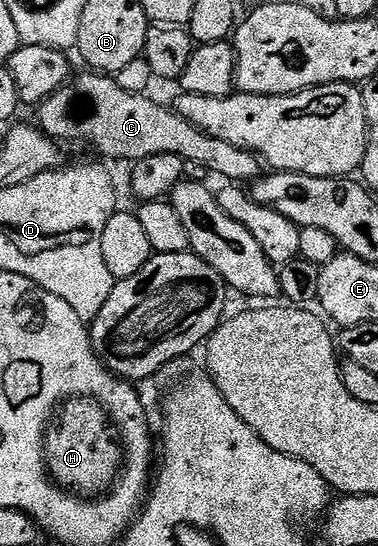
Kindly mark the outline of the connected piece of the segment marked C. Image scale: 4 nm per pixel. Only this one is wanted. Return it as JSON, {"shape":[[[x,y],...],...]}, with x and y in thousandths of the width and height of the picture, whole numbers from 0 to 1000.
{"shape":[[[201,136],[159,167],[140,170],[140,178],[130,178],[116,189],[103,190],[98,231],[130,253],[164,258],[169,264],[175,264],[172,260],[222,262],[225,267],[243,269],[257,282],[275,284],[283,291],[365,295],[384,288],[447,280],[479,288],[484,293],[511,295],[519,302],[542,302],[542,310],[561,322],[582,321],[590,332],[608,332],[622,339],[643,339],[656,332],[688,326],[690,293],[667,277],[627,273],[627,266],[606,266],[606,258],[574,258],[574,251],[553,251],[537,240],[516,234],[500,222],[489,222],[489,214],[479,214],[471,201],[452,198],[450,203],[447,198],[407,189],[389,174],[331,170],[331,163],[320,163],[320,156],[310,156],[310,148],[291,136],[228,136]]]}

